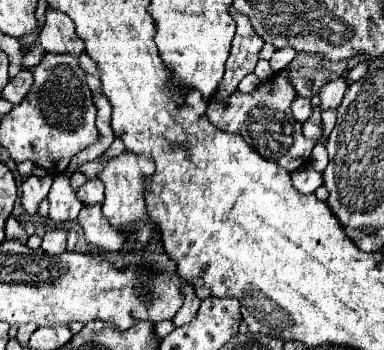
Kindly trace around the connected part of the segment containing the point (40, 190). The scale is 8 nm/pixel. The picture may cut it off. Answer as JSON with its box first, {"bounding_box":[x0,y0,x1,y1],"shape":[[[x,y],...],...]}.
{"bounding_box":[21,174,53,214],"shape":[[[47,174],[45,178],[31,176],[31,178],[27,178],[27,180],[21,184],[21,200],[23,200],[23,208],[25,208],[29,214],[35,214],[39,202],[47,198],[49,188],[51,188],[51,182],[53,182],[53,176]]]}

